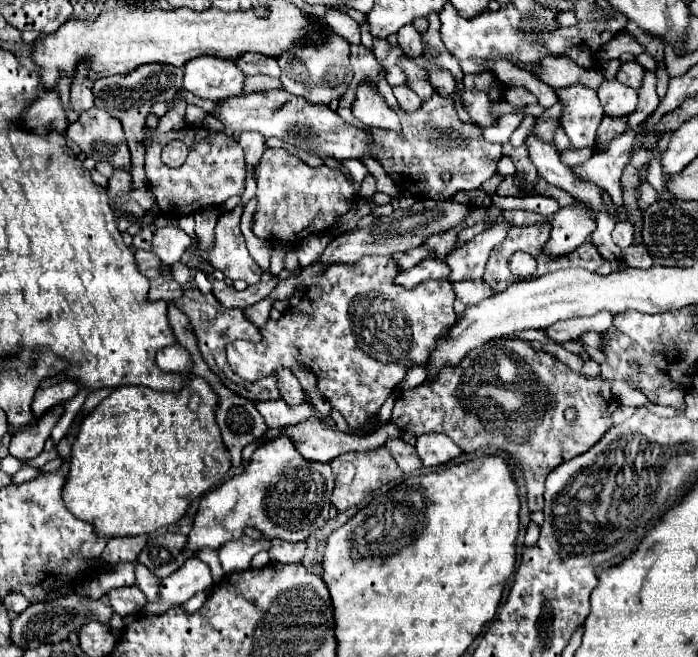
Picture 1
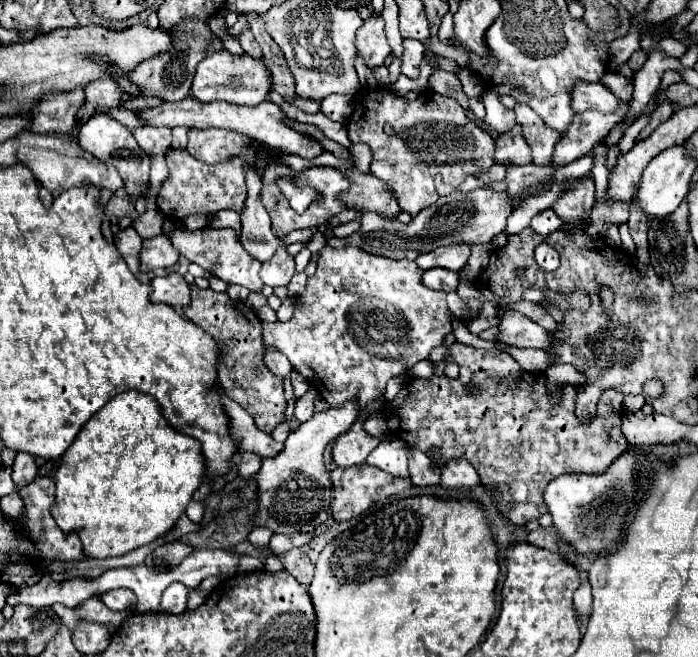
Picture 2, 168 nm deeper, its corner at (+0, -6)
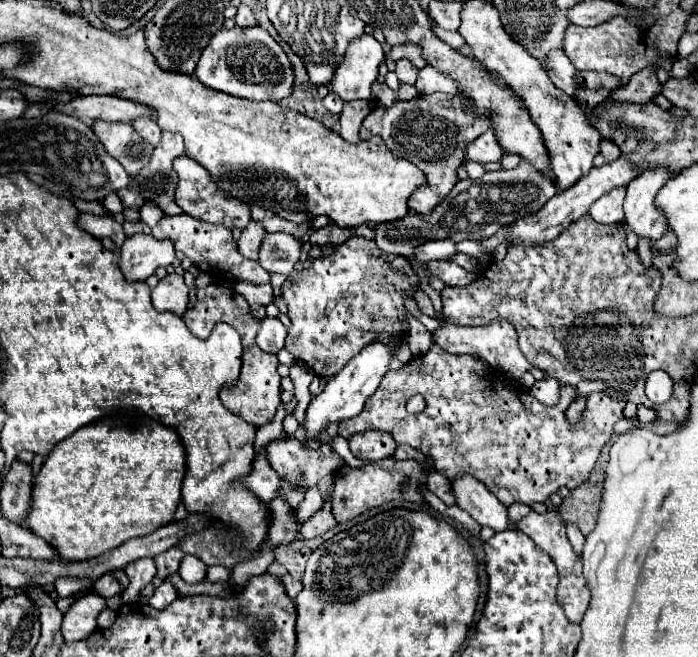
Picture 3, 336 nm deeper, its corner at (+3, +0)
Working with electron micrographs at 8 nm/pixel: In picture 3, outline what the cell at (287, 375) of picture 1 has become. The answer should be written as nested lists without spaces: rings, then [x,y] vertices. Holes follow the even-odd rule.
[[[265,316],[261,320],[261,328],[259,328],[259,334],[257,334],[257,344],[259,344],[261,350],[277,354],[285,346],[285,334],[287,334],[287,328],[281,324],[279,318]]]

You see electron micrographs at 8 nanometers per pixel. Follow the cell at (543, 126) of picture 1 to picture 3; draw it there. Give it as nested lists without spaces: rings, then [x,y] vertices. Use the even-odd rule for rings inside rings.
[[[487,130],[485,134],[481,134],[473,142],[469,142],[467,150],[465,150],[465,160],[473,160],[473,162],[481,162],[481,164],[499,162],[501,156],[503,156],[503,150],[499,148],[493,130]]]

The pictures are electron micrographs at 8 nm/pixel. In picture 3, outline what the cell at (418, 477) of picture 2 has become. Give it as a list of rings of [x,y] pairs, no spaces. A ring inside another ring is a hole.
[[[431,472],[427,478],[427,490],[433,492],[437,498],[441,498],[447,506],[455,504],[455,496],[451,490],[451,482],[447,482],[447,478],[443,478],[439,472]]]

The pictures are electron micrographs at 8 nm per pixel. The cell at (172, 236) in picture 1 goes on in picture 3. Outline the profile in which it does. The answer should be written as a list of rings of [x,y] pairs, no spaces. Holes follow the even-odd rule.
[[[135,234],[119,248],[119,268],[127,282],[145,282],[157,268],[167,268],[173,260],[171,242],[157,240],[151,234]]]

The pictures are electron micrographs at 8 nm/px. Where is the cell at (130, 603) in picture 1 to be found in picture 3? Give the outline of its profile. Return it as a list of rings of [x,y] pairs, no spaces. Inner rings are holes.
[[[115,570],[115,572],[103,574],[101,578],[97,578],[93,582],[93,590],[97,594],[101,594],[103,598],[113,598],[117,594],[123,594],[127,586],[129,586],[129,582],[127,582],[127,576],[125,576],[123,570]]]

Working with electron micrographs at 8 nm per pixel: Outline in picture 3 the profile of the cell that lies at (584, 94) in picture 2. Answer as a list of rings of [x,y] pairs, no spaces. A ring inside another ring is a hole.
[[[551,50],[549,52],[547,62],[545,62],[545,70],[547,70],[551,82],[559,90],[575,96],[575,90],[579,88],[579,84],[575,84],[577,70],[575,70],[575,66],[571,66],[571,60],[563,54],[563,50]]]

